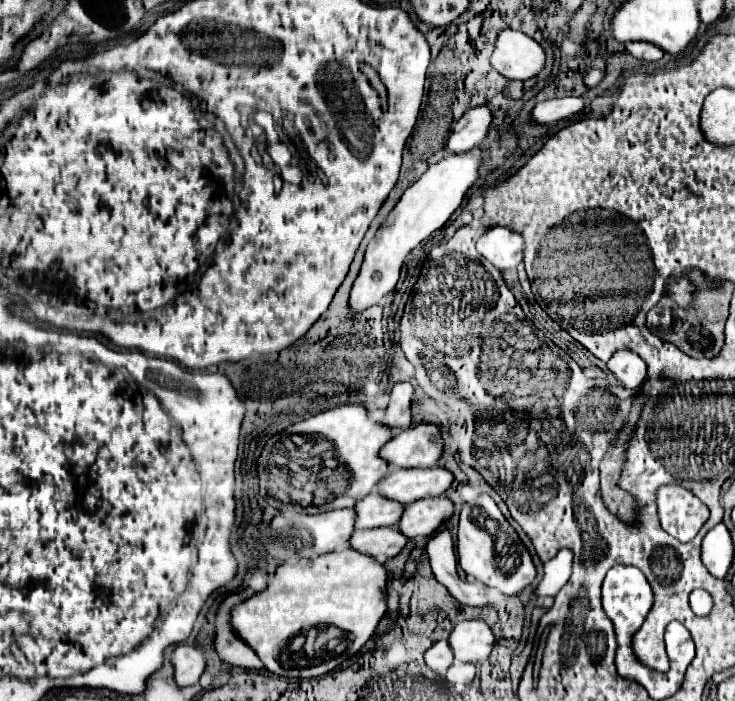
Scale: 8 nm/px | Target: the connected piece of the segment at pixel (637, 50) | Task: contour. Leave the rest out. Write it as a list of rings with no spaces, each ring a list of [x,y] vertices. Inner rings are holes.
[[[640,41],[626,43],[626,51],[632,57],[636,57],[640,61],[646,61],[646,63],[656,63],[656,61],[660,61],[664,57],[664,51],[660,51],[660,47],[652,45],[652,43],[640,43]]]

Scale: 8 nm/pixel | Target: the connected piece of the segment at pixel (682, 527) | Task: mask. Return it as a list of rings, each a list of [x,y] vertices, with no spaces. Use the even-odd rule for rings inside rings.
[[[662,486],[658,491],[658,515],[664,531],[685,543],[696,537],[709,511],[690,491],[680,487],[673,495],[673,487]]]

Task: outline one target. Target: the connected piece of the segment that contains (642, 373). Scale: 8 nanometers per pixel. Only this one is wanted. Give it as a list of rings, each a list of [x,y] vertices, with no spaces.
[[[630,349],[614,351],[612,359],[608,361],[608,369],[620,379],[624,387],[640,387],[646,379],[646,363],[640,355]]]

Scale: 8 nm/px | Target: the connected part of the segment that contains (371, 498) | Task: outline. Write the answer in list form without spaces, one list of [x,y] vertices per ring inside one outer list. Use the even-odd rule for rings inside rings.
[[[378,491],[366,495],[356,503],[356,529],[372,529],[382,525],[398,525],[404,505],[392,499],[384,499]]]

